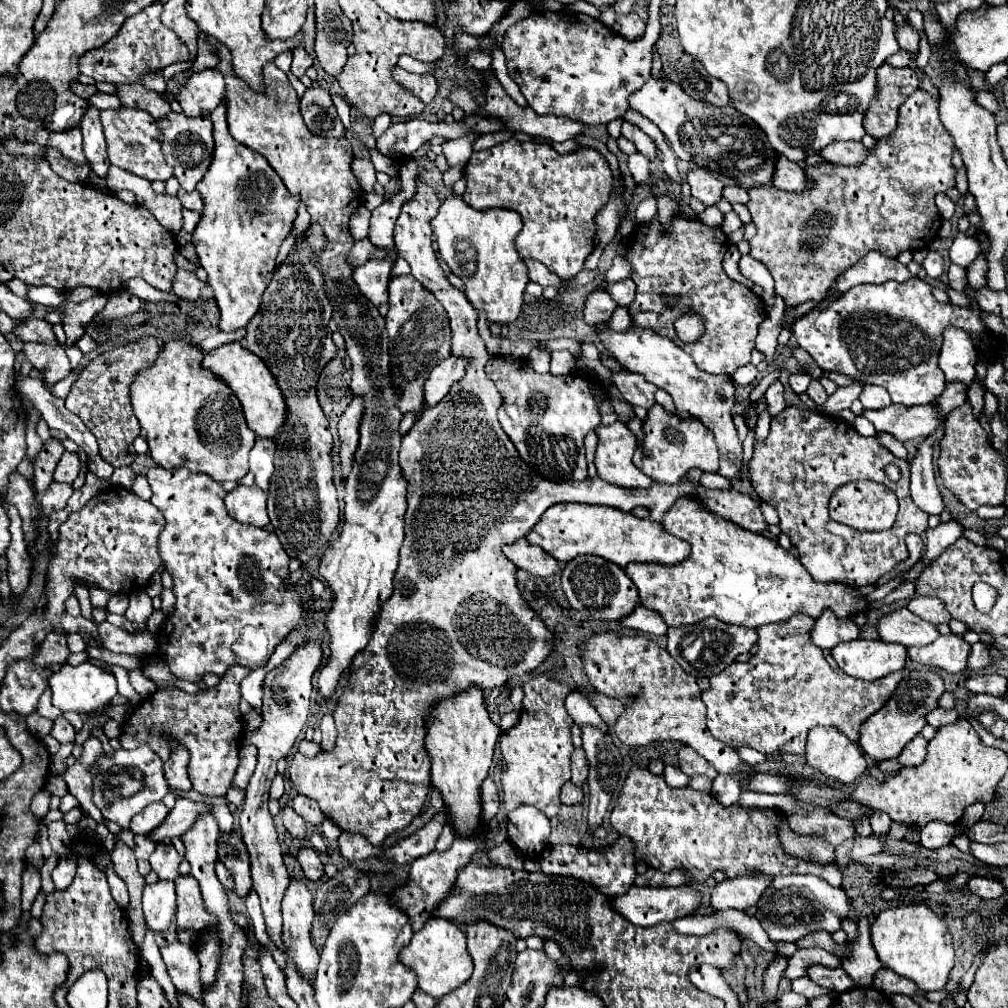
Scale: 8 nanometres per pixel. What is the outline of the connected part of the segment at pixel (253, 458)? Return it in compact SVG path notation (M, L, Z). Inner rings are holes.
M258 438L254 450L250 452L250 472L256 476L256 486L262 490L270 488L270 480L274 474L274 456L276 456L274 440Z

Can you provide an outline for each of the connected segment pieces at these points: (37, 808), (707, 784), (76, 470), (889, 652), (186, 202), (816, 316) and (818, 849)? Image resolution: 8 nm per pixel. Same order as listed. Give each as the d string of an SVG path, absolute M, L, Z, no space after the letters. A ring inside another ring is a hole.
M40 790L36 796L34 796L34 800L32 800L32 812L36 814L36 816L46 816L48 814L48 810L50 810L50 798L51 793L48 790Z
M692 776L690 788L700 790L700 792L712 792L712 780L708 776Z
M64 452L54 470L54 480L72 484L78 474L80 474L80 456L76 452Z
M858 638L832 648L832 656L848 676L860 680L878 680L896 670L902 670L908 652L902 644Z
M180 188L178 198L180 198L180 202L182 202L184 208L190 208L190 210L202 212L202 196L198 196L198 190L194 190L194 192L186 192L186 190Z
M980 254L966 268L968 306L940 304L930 294L930 284L920 278L886 284L860 284L832 300L824 310L804 314L794 324L794 336L814 362L826 372L848 374L862 384L876 384L890 392L892 402L904 406L934 402L942 392L942 370L938 368L938 352L942 348L942 332L946 326L968 332L976 350L990 360L1002 360L1006 346L982 318L982 310L974 300L978 288L986 286L988 260Z
M784 820L780 824L780 842L784 850L796 858L806 858L806 860L816 860L816 862L837 862L834 854L834 846L828 844L822 838L816 836L800 836L794 830L790 830L788 822Z

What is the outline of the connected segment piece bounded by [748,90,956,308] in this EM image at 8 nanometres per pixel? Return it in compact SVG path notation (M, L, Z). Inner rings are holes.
M924 90L914 92L900 108L898 128L890 136L878 140L878 146L868 152L862 166L836 166L828 162L808 166L806 176L814 180L814 188L802 194L790 194L772 184L750 188L748 210L758 228L756 236L750 240L750 254L766 264L776 282L776 294L782 296L788 306L794 308L808 300L826 300L838 276L852 268L870 250L896 258L904 250L924 250L932 244L942 224L934 196L956 184L956 170L950 162L952 152L954 142L950 132L946 132L944 124L940 122L938 100Z

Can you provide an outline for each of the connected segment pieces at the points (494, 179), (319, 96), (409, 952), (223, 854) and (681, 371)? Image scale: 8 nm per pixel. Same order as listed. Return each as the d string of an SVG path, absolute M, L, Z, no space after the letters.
M508 140L494 148L472 152L464 176L468 180L464 200L474 208L510 208L518 210L524 220L524 228L516 238L516 248L524 258L540 260L560 280L574 278L582 268L586 256L592 252L594 216L606 204L612 188L612 172L609 163L594 148L582 146L574 152L560 154L550 144L530 144L520 140Z
M308 88L300 98L300 112L312 134L326 136L326 138L344 136L344 124L340 122L336 114L336 106L332 104L332 98L326 90Z
M432 918L420 932L414 932L412 942L402 948L400 960L416 972L418 988L434 998L442 998L466 984L474 970L472 958L466 950L466 934L458 928L456 922L446 918Z
M238 832L222 834L218 838L218 860L226 864L234 878L234 892L240 898L246 898L252 890L252 878L250 878L250 860L246 846Z
M610 328L600 334L602 344L610 350L610 354L630 372L642 374L648 382L654 386L666 390L678 412L690 412L692 416L698 416L708 428L714 432L716 444L720 448L720 468L718 474L726 478L734 478L740 474L742 466L742 444L738 442L736 428L732 424L732 406L736 404L736 384L732 382L730 374L708 374L700 370L692 356L686 354L682 348L678 348L672 340L662 338L650 330L642 328L630 328L628 332L612 332Z

